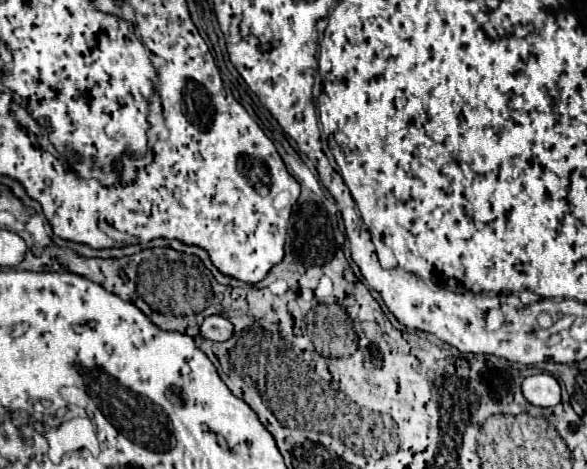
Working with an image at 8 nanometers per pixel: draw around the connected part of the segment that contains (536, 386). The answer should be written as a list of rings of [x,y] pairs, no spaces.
[[[534,374],[522,382],[524,398],[540,408],[550,408],[560,402],[560,386],[550,374]]]

